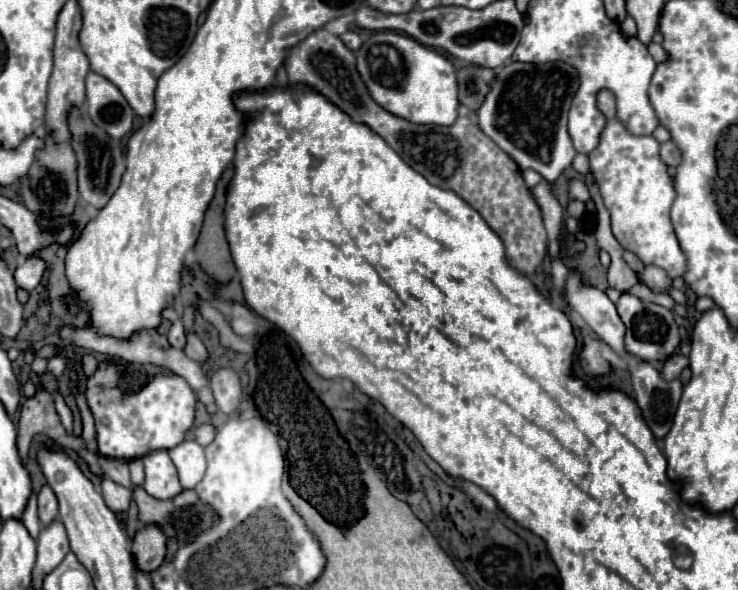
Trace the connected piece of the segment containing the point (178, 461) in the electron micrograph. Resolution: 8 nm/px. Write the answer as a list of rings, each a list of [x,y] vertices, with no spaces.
[[[185,439],[169,451],[171,461],[179,471],[183,489],[193,489],[205,475],[205,451],[195,439]]]

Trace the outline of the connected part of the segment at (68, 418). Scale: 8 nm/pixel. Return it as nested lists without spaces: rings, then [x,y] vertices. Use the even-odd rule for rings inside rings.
[[[59,391],[54,394],[54,404],[67,433],[73,434],[73,414],[65,403],[64,396]]]

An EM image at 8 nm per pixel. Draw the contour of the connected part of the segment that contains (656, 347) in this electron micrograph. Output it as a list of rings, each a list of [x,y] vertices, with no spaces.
[[[629,293],[621,295],[617,309],[623,323],[627,325],[625,345],[629,353],[635,353],[637,357],[643,357],[645,361],[665,361],[677,349],[681,337],[679,337],[679,329],[673,319],[673,313],[669,309],[655,303],[645,303]]]

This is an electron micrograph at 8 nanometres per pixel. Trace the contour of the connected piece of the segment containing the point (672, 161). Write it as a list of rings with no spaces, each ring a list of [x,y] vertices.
[[[673,141],[663,143],[661,149],[659,149],[659,155],[661,155],[661,159],[663,159],[667,165],[671,165],[671,167],[677,167],[679,161],[681,161],[681,151],[677,149],[677,145],[675,145]]]

